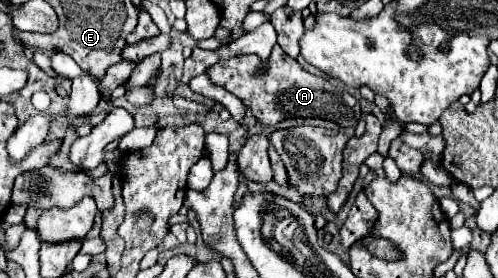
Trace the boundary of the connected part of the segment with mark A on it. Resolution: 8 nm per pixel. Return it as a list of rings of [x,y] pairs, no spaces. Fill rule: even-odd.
[[[279,45],[273,47],[269,57],[269,69],[259,73],[261,59],[255,54],[239,55],[231,59],[221,59],[207,69],[213,83],[223,85],[227,91],[237,95],[245,105],[251,107],[257,123],[275,125],[291,117],[321,117],[339,123],[341,127],[355,127],[361,119],[359,99],[347,91],[333,87],[323,77],[307,73],[293,57],[289,57]]]

